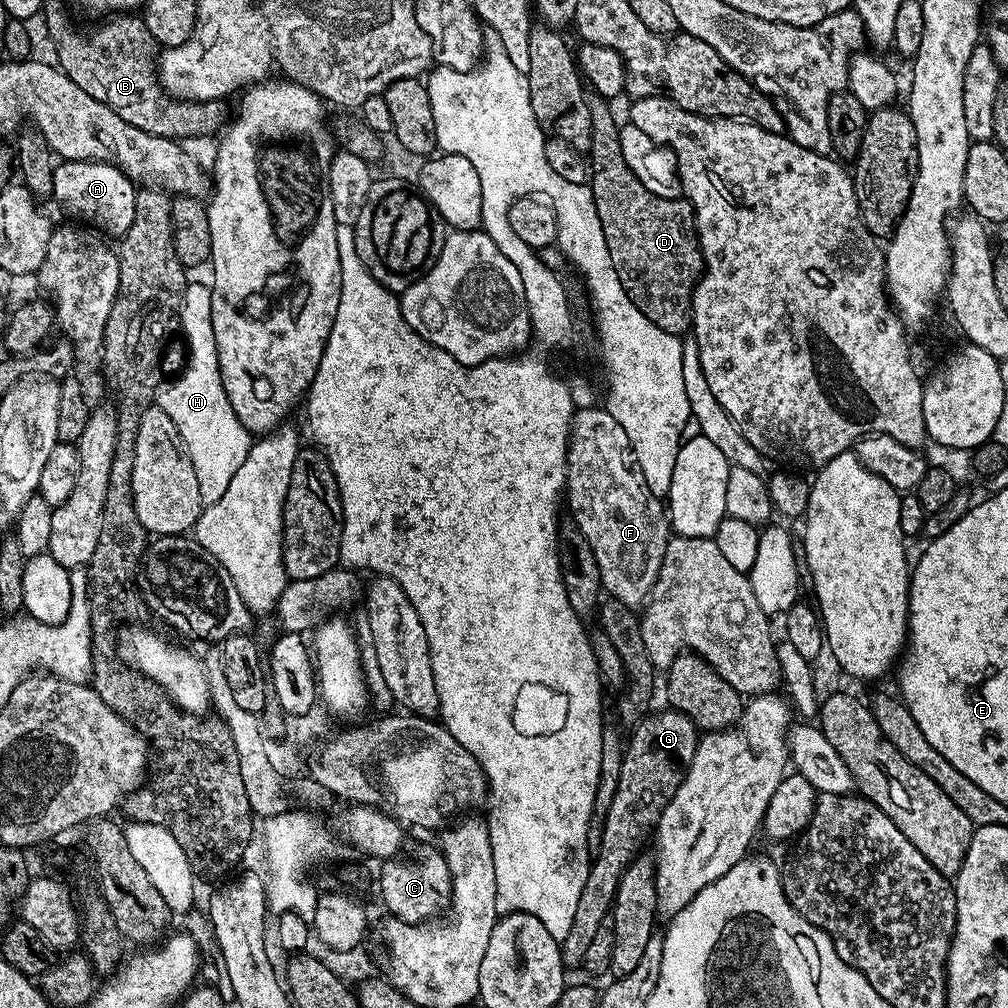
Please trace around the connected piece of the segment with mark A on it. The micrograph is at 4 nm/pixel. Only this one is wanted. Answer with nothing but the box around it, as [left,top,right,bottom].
[54,160,137,238]

